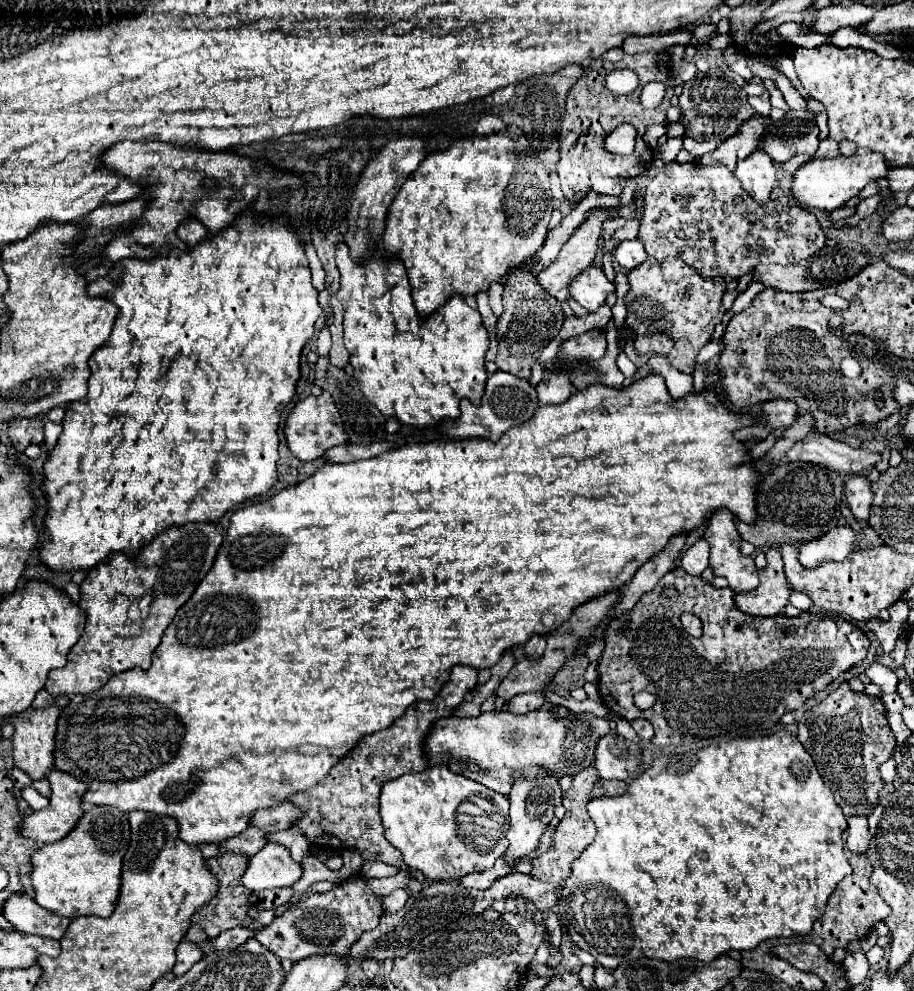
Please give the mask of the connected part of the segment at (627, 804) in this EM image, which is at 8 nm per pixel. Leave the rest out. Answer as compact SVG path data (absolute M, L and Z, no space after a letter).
M779 732L763 738L735 738L724 741L721 745L711 744L695 752L689 760L663 756L655 760L647 772L633 780L623 796L595 798L587 804L587 810L597 826L597 838L583 852L583 856L573 862L573 874L563 886L563 898L557 906L557 916L563 926L567 926L571 940L593 954L595 960L607 970L615 970L625 960L637 958L653 958L665 962L695 958L701 962L711 962L715 960L715 956L723 956L731 950L753 950L759 942L769 938L809 934L813 922L825 912L827 900L837 884L851 874L851 866L841 840L841 834L847 828L847 818L835 804L831 790L821 780L803 744L795 734L789 732Z

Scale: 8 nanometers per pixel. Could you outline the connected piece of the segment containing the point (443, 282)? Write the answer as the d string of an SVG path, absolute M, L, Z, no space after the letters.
M489 134L463 138L453 142L445 152L429 154L409 176L409 182L401 186L389 208L381 240L383 252L387 260L397 258L403 262L413 304L421 318L437 312L437 308L455 294L465 298L489 290L489 284L499 282L511 268L523 266L545 242L553 212L549 174L545 170L509 170L509 166L515 164L513 160L519 160L523 154L515 152L505 160L503 148L505 144L495 140L495 134Z

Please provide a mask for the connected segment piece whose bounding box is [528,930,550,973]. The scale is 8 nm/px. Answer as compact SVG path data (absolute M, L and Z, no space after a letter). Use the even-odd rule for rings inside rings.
M546 930L546 933L547 935L545 940L538 948L536 955L534 956L531 964L528 967L528 973L533 971L537 965L545 964L549 958L549 945L550 945L549 931Z

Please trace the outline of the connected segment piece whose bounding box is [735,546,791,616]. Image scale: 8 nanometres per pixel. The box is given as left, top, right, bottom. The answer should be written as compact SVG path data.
M773 546L767 552L767 568L759 570L761 584L753 592L737 594L735 604L749 616L781 616L789 604L791 588L783 574L783 560Z

